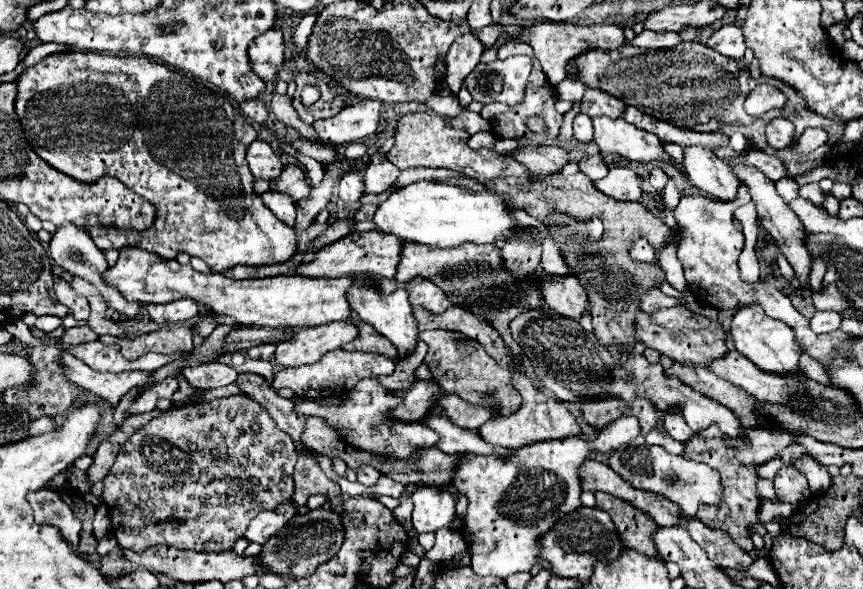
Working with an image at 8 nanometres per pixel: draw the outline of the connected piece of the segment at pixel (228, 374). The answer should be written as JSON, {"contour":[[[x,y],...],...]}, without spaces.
{"contour":[[[209,362],[209,364],[195,366],[195,368],[187,368],[183,374],[189,386],[195,390],[221,388],[237,380],[237,372],[231,366],[221,364],[221,362]]]}

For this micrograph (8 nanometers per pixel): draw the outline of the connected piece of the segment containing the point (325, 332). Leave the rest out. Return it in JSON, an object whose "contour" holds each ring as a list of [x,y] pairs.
{"contour":[[[353,318],[327,322],[311,328],[297,330],[291,342],[279,342],[275,350],[275,362],[279,366],[313,364],[323,354],[341,348],[359,334],[359,326]]]}

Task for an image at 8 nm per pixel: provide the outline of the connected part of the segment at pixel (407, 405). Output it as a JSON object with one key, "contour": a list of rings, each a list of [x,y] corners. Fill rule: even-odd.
{"contour":[[[417,380],[411,390],[399,392],[401,404],[395,410],[391,410],[391,418],[397,422],[417,422],[419,418],[427,416],[439,394],[443,392],[435,382]]]}

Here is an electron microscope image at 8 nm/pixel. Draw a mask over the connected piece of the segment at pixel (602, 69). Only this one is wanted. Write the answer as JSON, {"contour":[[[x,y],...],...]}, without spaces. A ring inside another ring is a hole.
{"contour":[[[681,42],[669,50],[645,50],[629,44],[623,50],[613,50],[613,52],[605,52],[599,48],[589,50],[587,54],[579,54],[579,78],[589,88],[605,90],[607,94],[621,98],[625,104],[635,106],[641,112],[657,116],[679,128],[691,128],[695,132],[719,132],[727,136],[731,136],[733,132],[741,132],[761,152],[781,158],[791,178],[807,174],[809,170],[827,164],[831,148],[835,148],[835,144],[843,138],[845,132],[845,124],[837,124],[829,118],[811,112],[805,106],[805,100],[795,92],[795,88],[787,86],[785,82],[779,82],[779,90],[783,90],[789,98],[789,104],[781,114],[787,118],[811,114],[811,126],[819,126],[827,130],[829,142],[825,142],[821,148],[817,148],[811,154],[797,154],[791,148],[771,150],[771,146],[767,146],[765,142],[767,122],[763,122],[763,116],[761,118],[749,116],[743,108],[747,92],[759,84],[759,80],[749,76],[745,58],[731,60],[699,42]]]}

